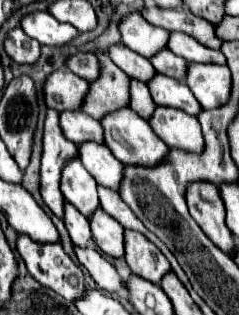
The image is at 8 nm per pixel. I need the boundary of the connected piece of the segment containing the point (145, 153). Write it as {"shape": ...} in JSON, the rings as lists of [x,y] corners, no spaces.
{"shape":[[[123,108],[123,110],[115,110],[113,114],[105,114],[101,120],[103,126],[103,138],[107,148],[113,152],[113,156],[117,160],[121,160],[123,164],[133,164],[133,166],[155,166],[159,164],[165,154],[167,154],[167,146],[163,144],[161,138],[157,138],[157,134],[153,134],[151,126],[147,124],[147,120],[143,120],[137,112],[133,112],[131,108]]]}

